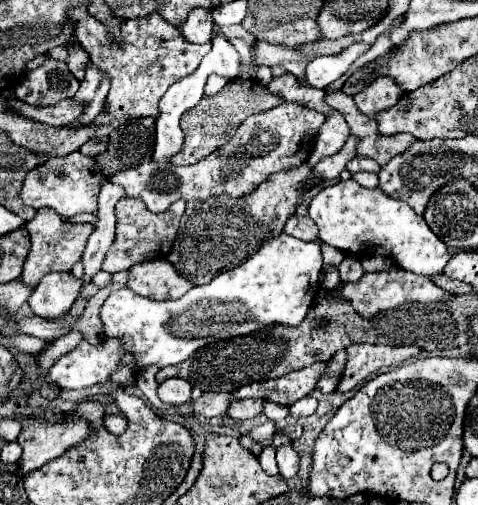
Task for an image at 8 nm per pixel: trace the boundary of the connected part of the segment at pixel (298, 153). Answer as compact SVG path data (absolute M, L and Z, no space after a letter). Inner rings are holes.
M284 101L282 105L268 109L264 113L252 115L234 133L234 137L202 161L182 167L182 165L156 165L154 161L142 163L138 167L112 173L108 181L122 185L128 197L138 197L144 201L144 205L152 213L162 213L166 211L174 201L184 199L184 201L204 201L212 195L228 195L228 197L246 197L254 189L258 189L260 183L264 183L270 175L278 171L288 171L294 167L300 167L312 147L316 133L320 125L326 121L326 115L314 109L308 109L298 103ZM240 167L240 169L232 169Z

